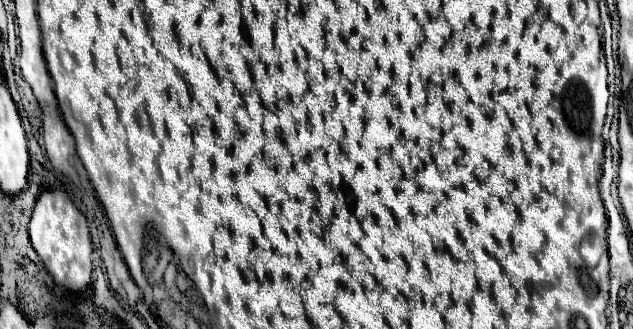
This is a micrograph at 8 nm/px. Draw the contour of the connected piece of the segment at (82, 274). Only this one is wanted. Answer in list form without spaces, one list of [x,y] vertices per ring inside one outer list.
[[[45,191],[35,203],[31,223],[29,223],[29,239],[33,243],[33,249],[37,251],[39,259],[43,261],[45,269],[53,277],[53,281],[69,291],[81,291],[85,289],[93,279],[93,267],[91,267],[91,237],[89,237],[89,225],[85,215],[73,205],[73,201],[67,197],[65,191]]]

